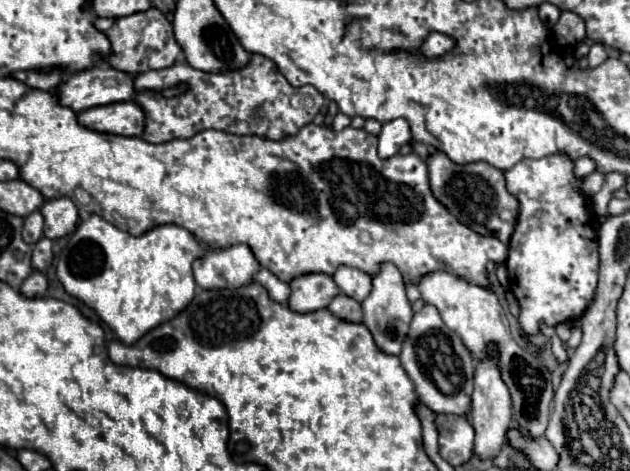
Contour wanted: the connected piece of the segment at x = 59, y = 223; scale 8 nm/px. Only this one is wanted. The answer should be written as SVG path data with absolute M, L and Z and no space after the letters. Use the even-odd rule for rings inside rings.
M60 197L48 201L40 213L44 215L44 237L60 239L74 233L78 225L78 209L70 197Z

